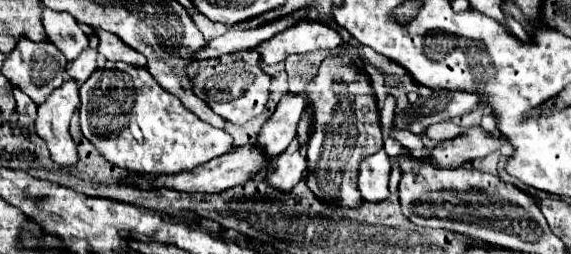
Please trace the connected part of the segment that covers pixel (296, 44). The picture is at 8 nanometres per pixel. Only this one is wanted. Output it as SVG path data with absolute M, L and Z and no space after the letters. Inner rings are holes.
M297 21L291 31L283 31L273 39L261 43L257 51L267 65L279 63L293 53L309 53L317 49L337 49L343 43L339 31L317 21Z

